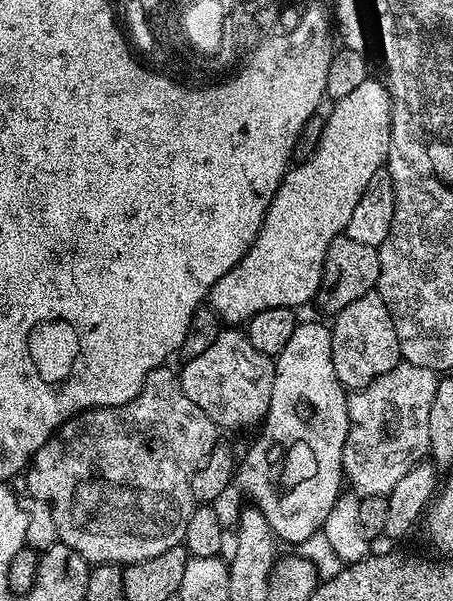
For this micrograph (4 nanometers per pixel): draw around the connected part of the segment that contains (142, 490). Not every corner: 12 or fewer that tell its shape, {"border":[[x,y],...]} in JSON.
{"border":[[160,366],[24,471],[90,564],[185,541],[217,423]]}

